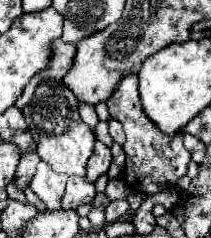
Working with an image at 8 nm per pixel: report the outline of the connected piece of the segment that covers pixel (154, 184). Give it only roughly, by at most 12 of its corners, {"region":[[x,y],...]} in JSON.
{"region":[[137,73],[107,107],[123,123],[123,179],[153,195],[185,177],[185,133],[167,135],[143,113]]}

